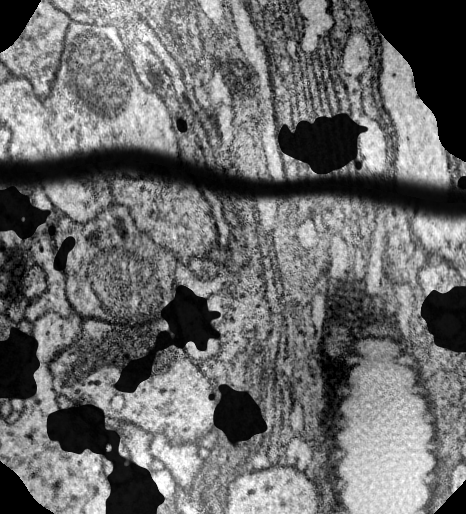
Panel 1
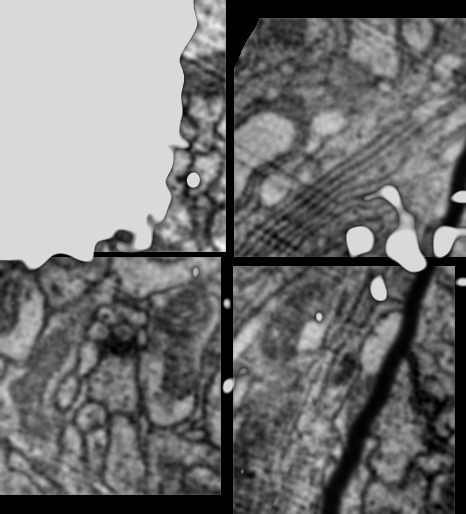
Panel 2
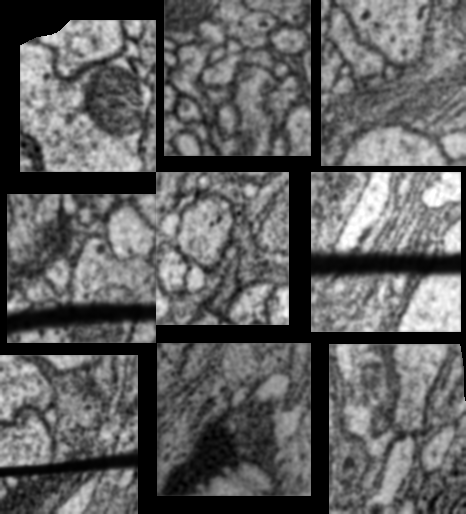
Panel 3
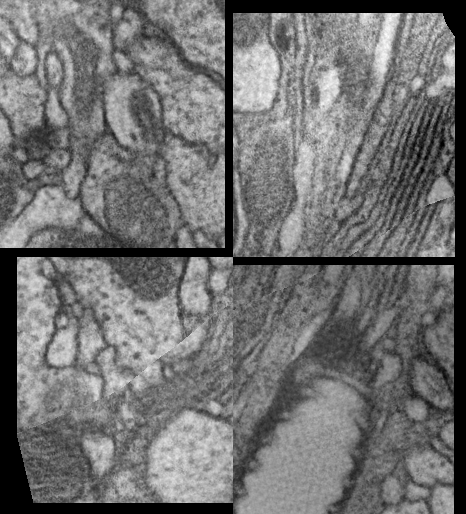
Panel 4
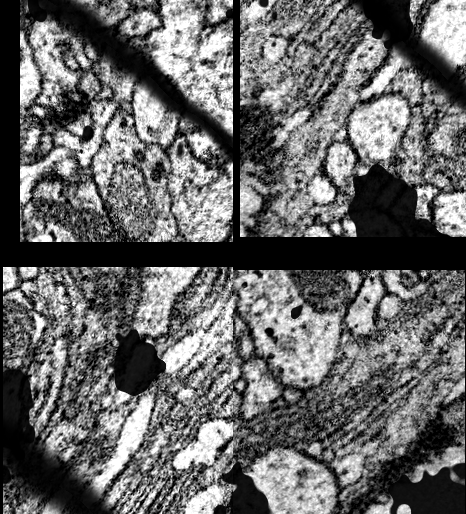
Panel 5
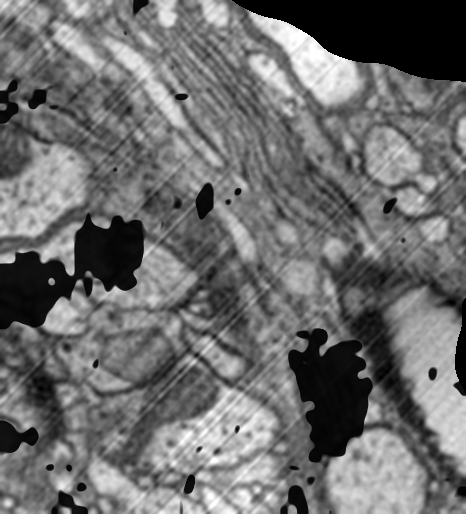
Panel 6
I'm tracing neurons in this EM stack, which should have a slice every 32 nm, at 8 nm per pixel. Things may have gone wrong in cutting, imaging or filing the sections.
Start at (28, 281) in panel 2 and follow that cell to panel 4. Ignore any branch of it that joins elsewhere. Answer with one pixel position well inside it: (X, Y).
(133, 110)

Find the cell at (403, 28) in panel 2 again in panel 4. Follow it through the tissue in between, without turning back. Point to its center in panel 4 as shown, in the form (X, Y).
(426, 380)

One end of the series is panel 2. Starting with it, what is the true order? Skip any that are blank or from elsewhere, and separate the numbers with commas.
2, 4, 1, 5, 6, 3

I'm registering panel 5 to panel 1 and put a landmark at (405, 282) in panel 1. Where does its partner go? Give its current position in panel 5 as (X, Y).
(318, 140)

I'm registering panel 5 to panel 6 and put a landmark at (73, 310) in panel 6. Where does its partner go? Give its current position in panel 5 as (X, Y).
(157, 123)

